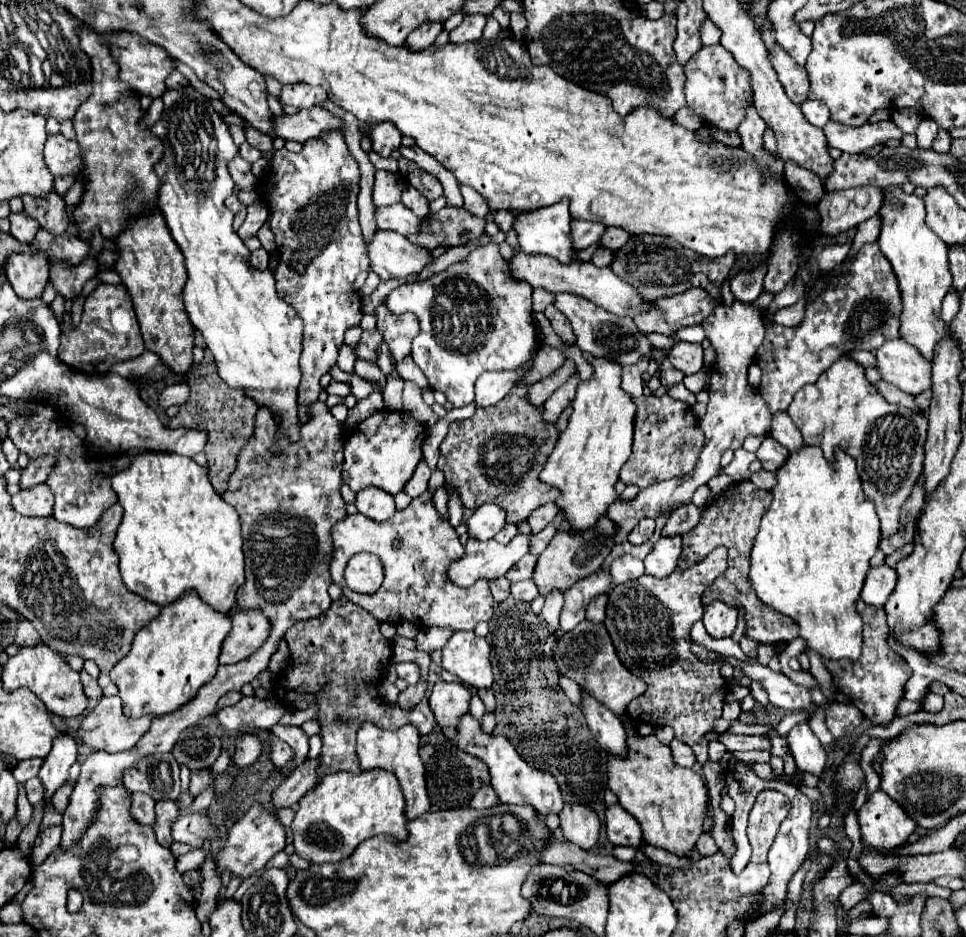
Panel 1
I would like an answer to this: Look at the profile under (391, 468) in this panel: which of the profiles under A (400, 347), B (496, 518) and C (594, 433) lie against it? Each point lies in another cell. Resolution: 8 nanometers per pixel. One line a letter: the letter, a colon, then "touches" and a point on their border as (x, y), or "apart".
A: apart
B: apart
C: apart

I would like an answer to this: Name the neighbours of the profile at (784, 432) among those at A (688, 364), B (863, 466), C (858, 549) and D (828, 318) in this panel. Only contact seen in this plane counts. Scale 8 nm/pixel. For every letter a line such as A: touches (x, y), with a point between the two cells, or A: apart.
A: apart
B: touches (795, 426)
C: touches (798, 448)
D: touches (779, 411)

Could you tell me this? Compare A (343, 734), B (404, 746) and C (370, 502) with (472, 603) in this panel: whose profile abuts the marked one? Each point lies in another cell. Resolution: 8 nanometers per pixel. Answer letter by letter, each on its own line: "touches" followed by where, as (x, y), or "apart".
A: touches (361, 608)
B: apart
C: touches (377, 519)

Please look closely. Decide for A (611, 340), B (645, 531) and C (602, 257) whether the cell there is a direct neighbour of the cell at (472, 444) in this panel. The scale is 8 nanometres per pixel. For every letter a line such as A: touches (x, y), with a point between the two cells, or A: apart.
A: apart
B: apart
C: apart

